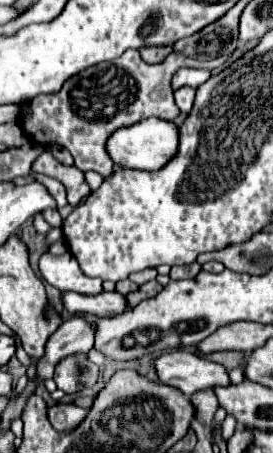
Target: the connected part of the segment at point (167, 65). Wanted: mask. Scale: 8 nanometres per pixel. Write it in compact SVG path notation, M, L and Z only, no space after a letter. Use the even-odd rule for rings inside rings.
M127 50L125 54L121 54L121 58L113 60L113 62L101 62L99 66L91 66L89 70L83 70L81 74L75 74L73 78L69 78L63 88L57 94L41 94L29 102L21 104L21 114L19 114L19 126L21 130L29 136L29 140L41 144L41 146L49 146L49 144L57 144L63 146L71 152L71 156L75 158L75 166L83 172L87 170L97 170L103 178L107 178L113 172L113 160L107 154L107 140L109 136L123 128L123 126L131 126L137 124L145 118L163 118L163 120L175 120L181 110L175 104L173 98L173 90L171 90L171 76L179 70L179 68L202 68L212 71L221 67L227 58L219 56L213 60L201 62L196 58L185 58L183 54L169 54L161 64L145 64L139 56L137 50Z

